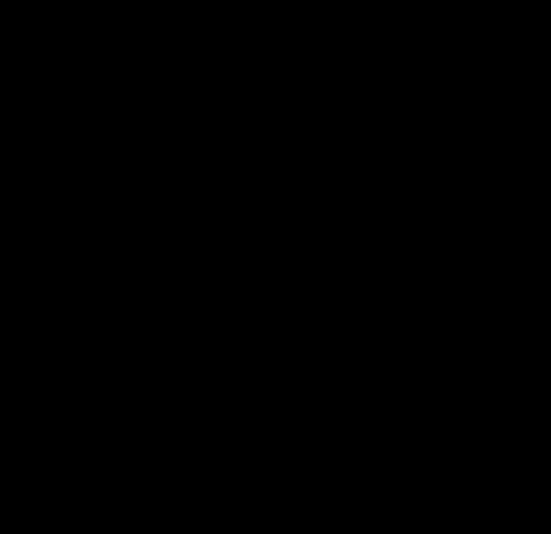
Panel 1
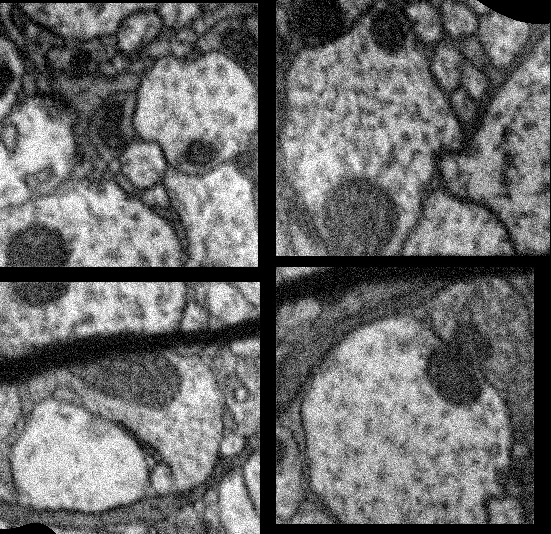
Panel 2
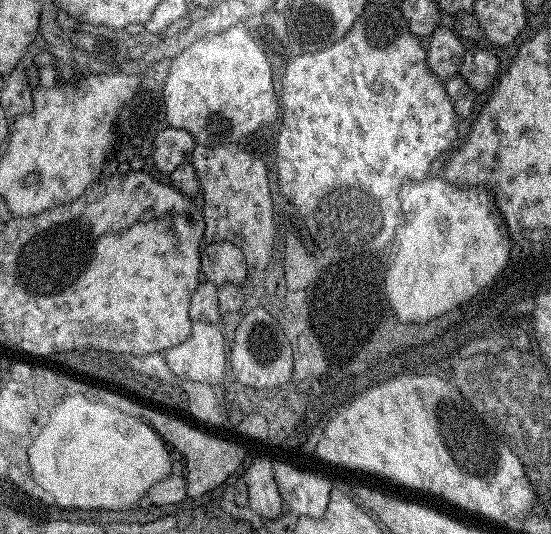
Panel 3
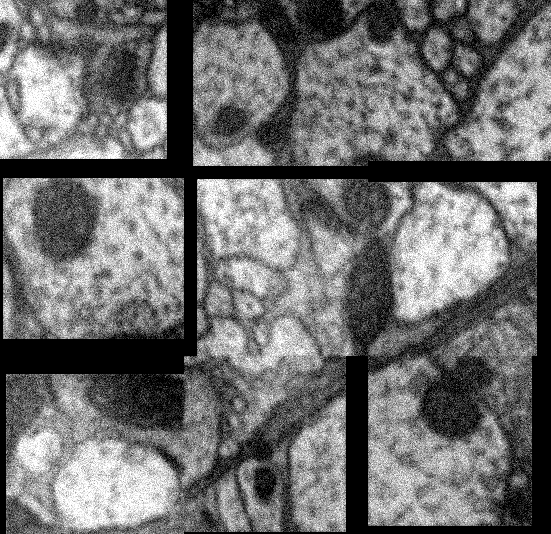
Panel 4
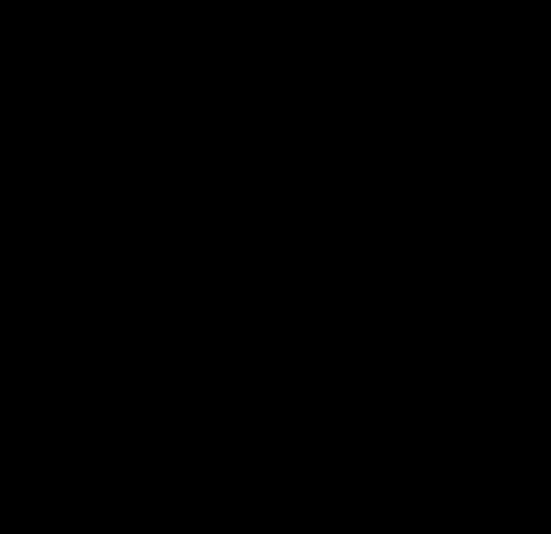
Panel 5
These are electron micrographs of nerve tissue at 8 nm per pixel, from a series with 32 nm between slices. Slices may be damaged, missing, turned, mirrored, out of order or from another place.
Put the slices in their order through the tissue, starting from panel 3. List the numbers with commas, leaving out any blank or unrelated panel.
3, 4, 2

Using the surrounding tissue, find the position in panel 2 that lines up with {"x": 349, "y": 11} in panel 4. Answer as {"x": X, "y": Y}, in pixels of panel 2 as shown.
{"x": 350, "y": 11}

